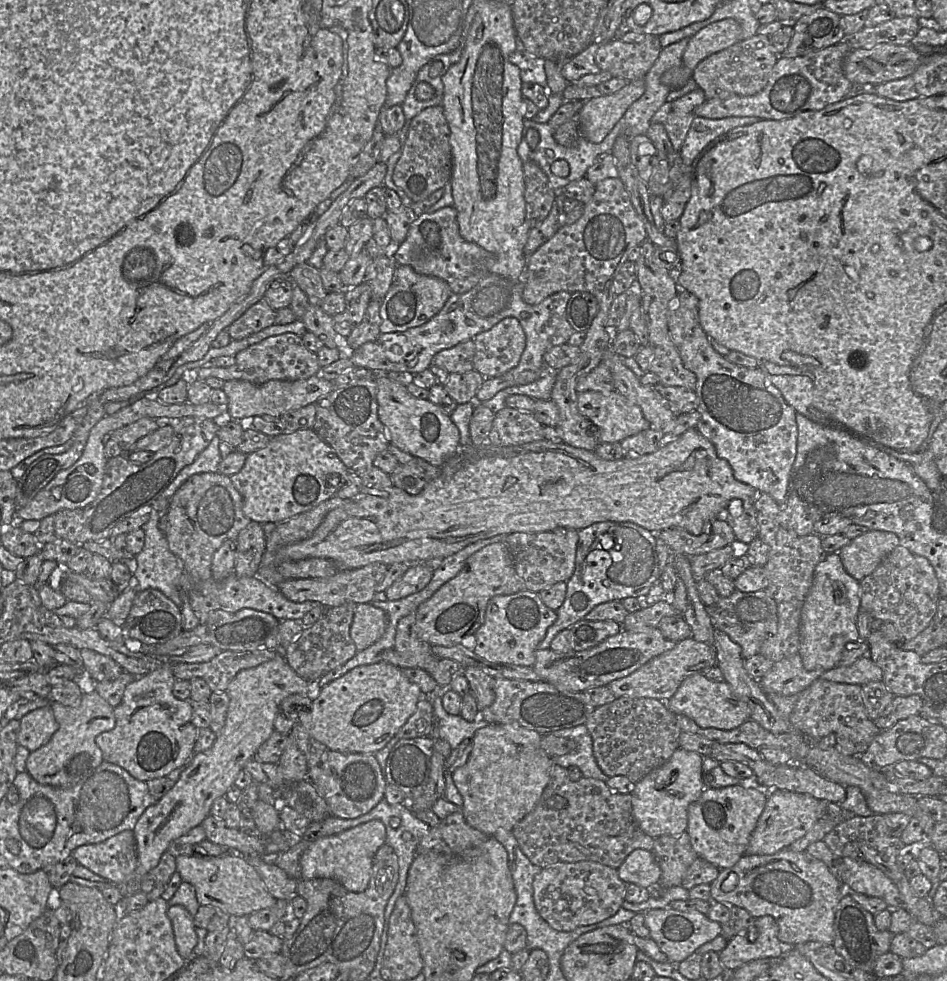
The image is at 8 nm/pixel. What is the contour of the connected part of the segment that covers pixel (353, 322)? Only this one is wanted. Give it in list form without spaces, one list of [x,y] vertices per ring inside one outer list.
[[[365,281],[345,290],[345,309],[332,317],[335,332],[343,336],[344,341],[362,321],[371,299],[372,291]]]

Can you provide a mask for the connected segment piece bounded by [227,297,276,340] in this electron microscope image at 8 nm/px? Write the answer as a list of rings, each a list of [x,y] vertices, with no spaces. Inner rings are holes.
[[[263,297],[236,319],[227,331],[233,340],[244,339],[275,324],[275,314],[276,311]]]

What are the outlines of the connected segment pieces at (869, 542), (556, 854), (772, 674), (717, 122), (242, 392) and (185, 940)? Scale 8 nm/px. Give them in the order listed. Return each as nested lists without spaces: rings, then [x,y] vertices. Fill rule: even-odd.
[[[869,530],[852,539],[838,554],[846,572],[860,582],[898,545],[900,540],[893,532]]]
[[[555,763],[539,802],[514,826],[512,832],[523,853],[534,865],[542,868],[559,862],[593,861],[618,869],[632,851],[644,849],[652,852],[655,841],[638,826],[633,816],[631,794],[613,791],[599,779],[583,776],[578,781],[572,781],[569,770]]]
[[[797,653],[774,663],[772,669],[759,681],[759,685],[766,694],[791,696],[803,692],[825,672],[822,668],[806,670]]]
[[[732,116],[721,119],[694,117],[687,137],[679,151],[683,163],[687,167],[694,167],[697,159],[716,139],[735,128],[750,125],[760,120],[762,119],[754,116]]]
[[[317,374],[304,380],[270,380],[264,384],[253,384],[245,380],[225,381],[222,388],[228,397],[227,418],[235,421],[252,421],[255,416],[280,417],[290,410],[296,410],[315,402],[335,389],[333,381]]]
[[[180,905],[169,906],[167,916],[172,924],[179,955],[185,960],[192,960],[191,955],[198,942],[193,916]]]

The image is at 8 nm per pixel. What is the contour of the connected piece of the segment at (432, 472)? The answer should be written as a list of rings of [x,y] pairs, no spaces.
[[[413,457],[408,463],[399,463],[390,474],[390,479],[394,487],[398,487],[410,495],[417,495],[439,474],[440,467],[419,457]]]

